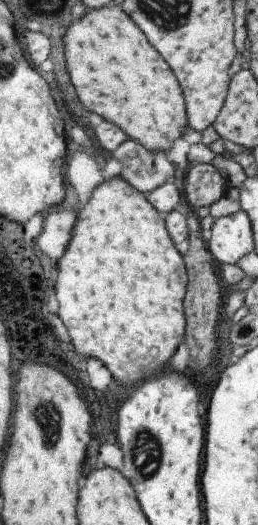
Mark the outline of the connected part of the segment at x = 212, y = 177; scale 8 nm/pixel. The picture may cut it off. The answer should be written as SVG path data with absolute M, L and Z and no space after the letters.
M209 163L194 164L186 173L184 182L184 194L193 211L202 206L210 207L228 188L220 172Z

